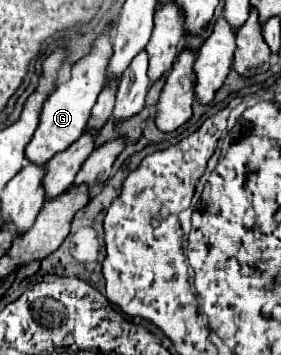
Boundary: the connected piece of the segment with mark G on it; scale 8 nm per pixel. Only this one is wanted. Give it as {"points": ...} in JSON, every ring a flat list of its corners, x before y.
{"points":[[108,26,104,30,104,34,96,40,92,52,72,66,70,80,56,86,56,90,44,102,42,112,40,112,40,124,38,124,32,140,24,148,28,162,32,162,36,166,44,166,54,154,66,150,72,142,76,142,80,138,80,134,84,134,84,124,90,116,92,106,96,104,96,96,104,88,104,68,108,66,108,56,112,54,112,34,114,34,114,26]]}

